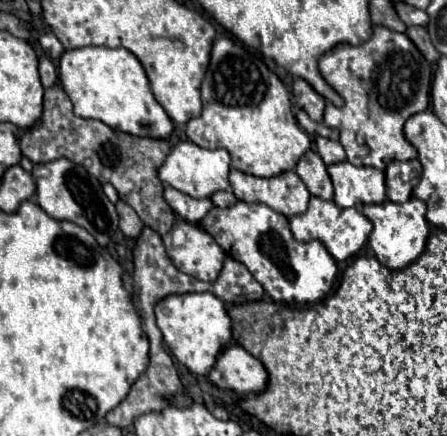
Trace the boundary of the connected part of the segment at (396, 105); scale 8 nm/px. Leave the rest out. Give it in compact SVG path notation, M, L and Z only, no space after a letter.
M375 27L373 37L357 47L337 45L319 59L323 79L345 99L345 107L327 107L325 125L339 129L347 161L385 169L391 161L417 157L415 147L403 135L403 123L429 105L431 65L405 33Z

